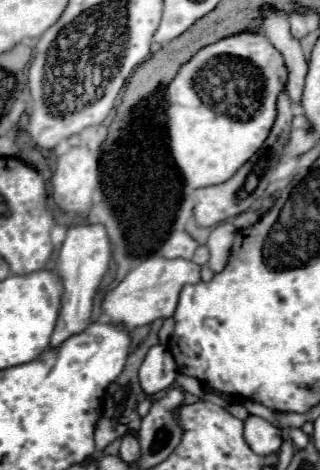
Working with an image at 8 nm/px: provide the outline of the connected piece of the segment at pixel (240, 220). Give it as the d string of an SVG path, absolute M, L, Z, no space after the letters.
M242 213L234 219L230 219L230 223L236 227L236 229L246 229L246 227L252 227L256 221L258 221L258 213Z

